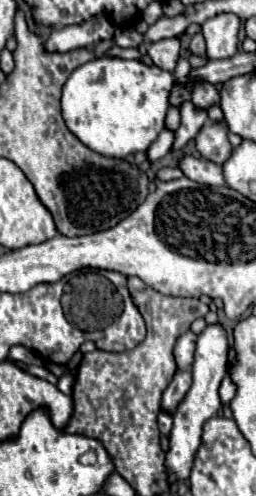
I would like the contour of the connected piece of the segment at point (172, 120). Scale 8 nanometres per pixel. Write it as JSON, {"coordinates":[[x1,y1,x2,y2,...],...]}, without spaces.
{"coordinates":[[170,106,165,118,165,127,173,132,180,125,180,107]]}

